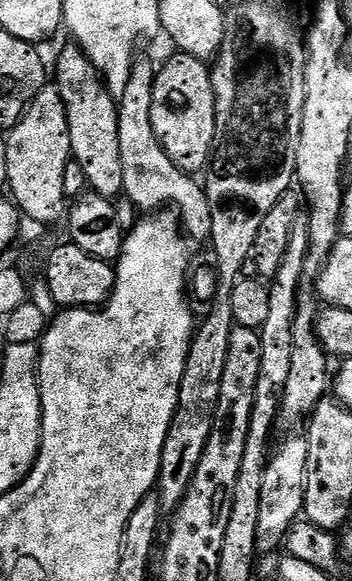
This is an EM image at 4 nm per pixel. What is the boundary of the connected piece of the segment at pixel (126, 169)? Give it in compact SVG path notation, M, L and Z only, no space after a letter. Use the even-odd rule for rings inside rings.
M137 59L130 70L130 82L126 82L126 90L118 97L118 154L122 154L123 195L128 196L134 207L144 214L152 214L171 206L178 213L183 231L193 241L207 241L212 235L212 215L201 181L196 181L199 179L174 166L166 150L162 150L150 122L156 74L154 64L152 68L150 61Z

